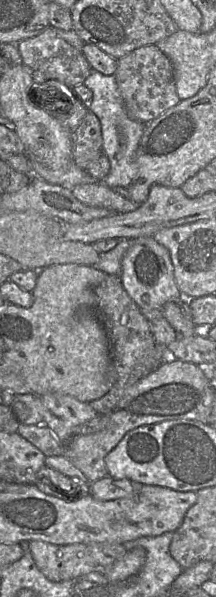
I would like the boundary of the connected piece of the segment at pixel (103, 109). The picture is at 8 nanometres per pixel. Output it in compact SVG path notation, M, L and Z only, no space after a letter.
M92 71L83 84L93 93L88 109L100 120L102 152L110 161L109 173L102 182L111 189L117 187L127 188L137 177L136 154L146 124L128 116L114 74L104 75L98 71Z

